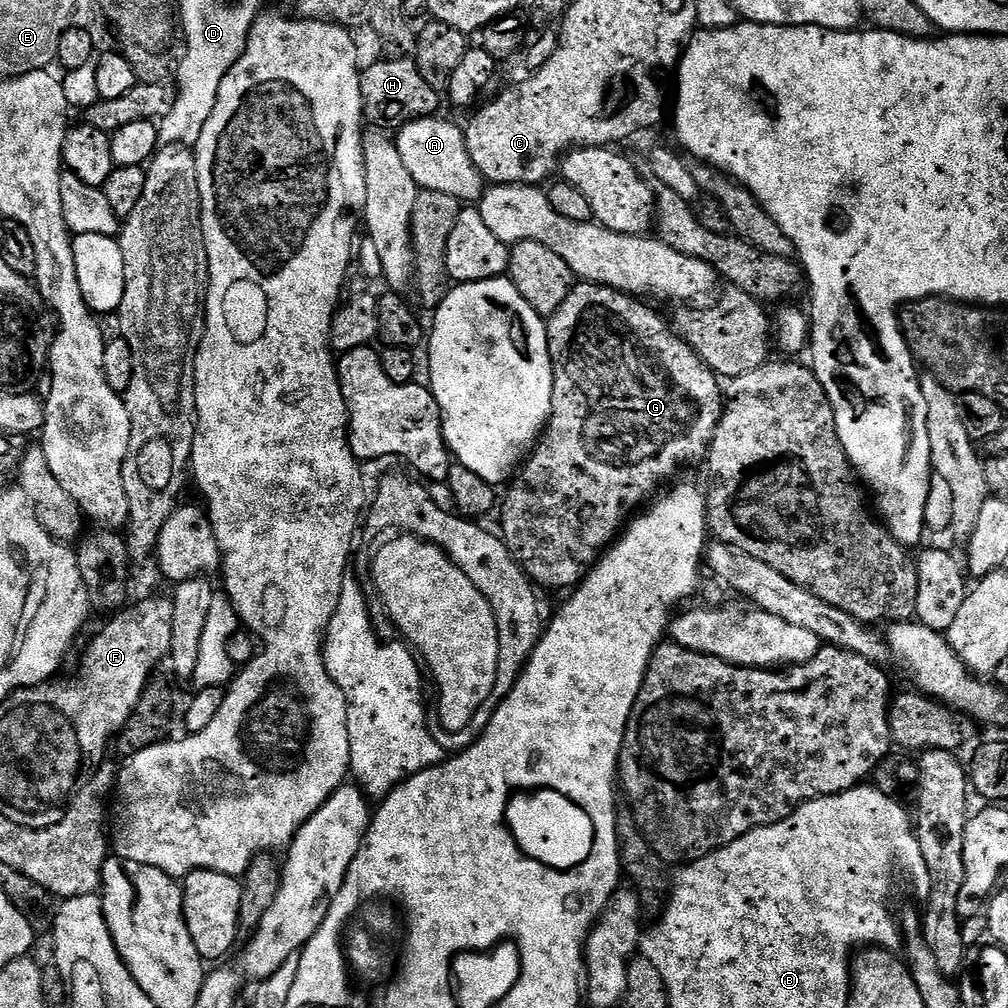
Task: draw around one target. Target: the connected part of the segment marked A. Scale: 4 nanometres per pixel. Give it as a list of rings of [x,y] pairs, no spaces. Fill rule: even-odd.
[[[440,119],[411,120],[399,129],[394,136],[398,154],[402,154],[402,162],[406,170],[410,170],[410,178],[414,178],[421,189],[438,190],[461,202],[479,201],[486,191],[486,181],[466,150],[464,128]]]

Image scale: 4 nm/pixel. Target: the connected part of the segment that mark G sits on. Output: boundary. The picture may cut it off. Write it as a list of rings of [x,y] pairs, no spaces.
[[[580,282],[573,287],[566,302],[558,306],[556,313],[547,317],[548,349],[552,359],[552,377],[554,378],[552,413],[548,419],[548,426],[544,429],[534,451],[527,457],[526,463],[519,469],[515,479],[511,481],[507,489],[509,490],[508,497],[505,500],[503,497],[502,507],[498,512],[498,517],[500,516],[498,532],[508,548],[508,553],[516,559],[516,565],[528,575],[528,579],[537,589],[575,589],[582,579],[582,573],[591,569],[605,549],[621,535],[629,519],[628,511],[636,507],[639,509],[653,495],[651,492],[667,476],[674,475],[683,464],[692,464],[695,460],[703,461],[708,455],[708,447],[712,444],[716,427],[726,407],[721,381],[712,369],[706,367],[698,353],[676,333],[673,325],[669,321],[667,324],[654,309],[647,308],[644,304],[647,303],[643,299],[627,292],[605,288],[603,284]]]

